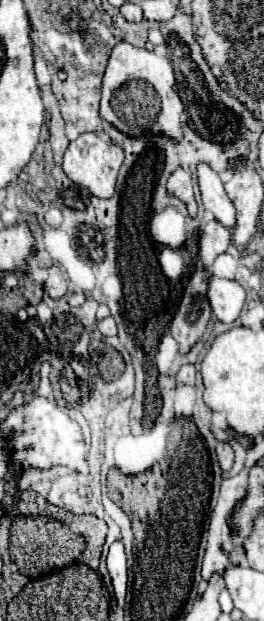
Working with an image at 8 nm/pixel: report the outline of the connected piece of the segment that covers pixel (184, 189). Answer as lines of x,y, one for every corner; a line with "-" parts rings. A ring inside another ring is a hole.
178,167
168,179
168,195
184,201
188,215
196,217
198,205
196,205
196,199
194,199
194,193
192,193
192,177
182,167

